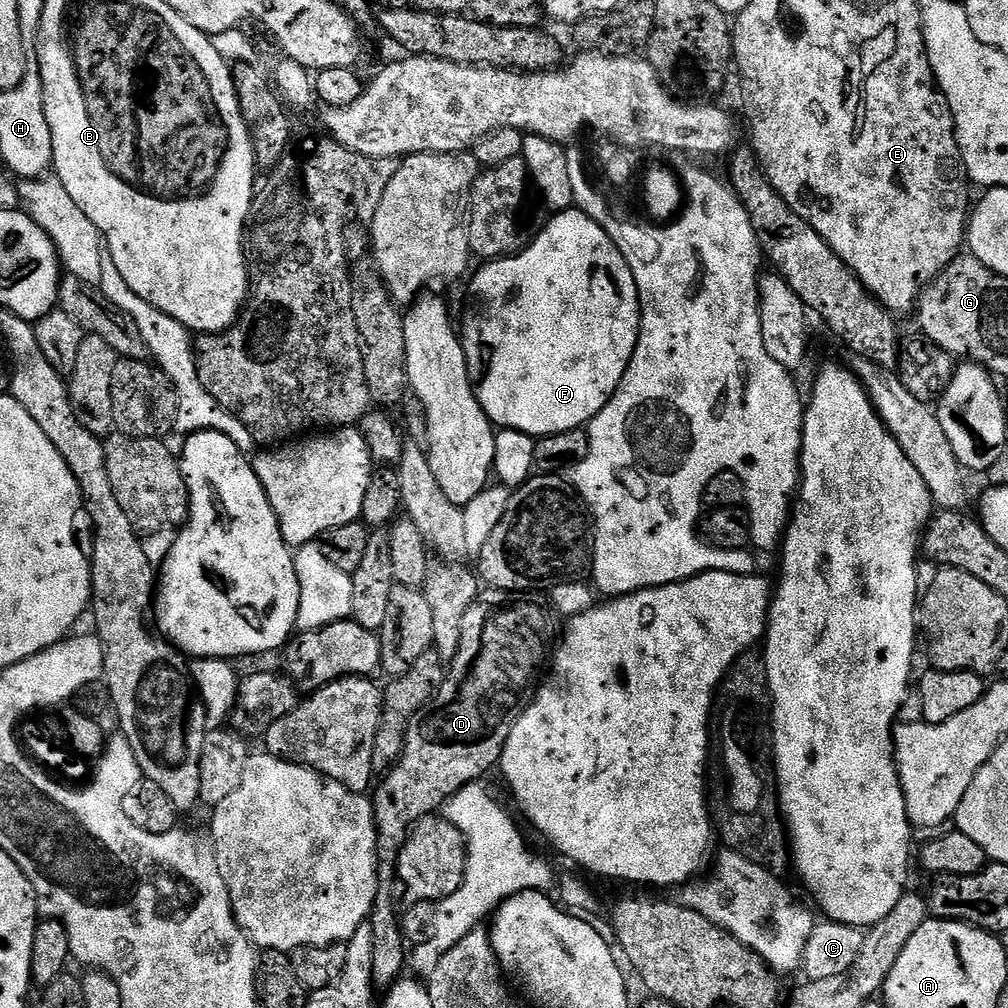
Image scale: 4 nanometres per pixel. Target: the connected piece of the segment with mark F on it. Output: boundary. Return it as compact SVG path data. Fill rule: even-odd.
M575 206L569 208L567 212L555 213L551 219L552 221L537 234L536 241L528 249L525 247L511 256L480 266L484 268L478 269L476 277L472 280L472 305L468 308L468 317L464 320L464 328L462 324L462 339L470 382L476 389L476 397L482 410L497 429L512 429L524 432L533 438L562 434L566 430L584 428L591 424L595 416L606 406L606 402L610 402L610 398L616 393L616 387L622 382L622 378L626 374L626 366L634 354L640 333L638 286L634 282L634 274L630 270L626 258L620 253L618 246L610 238L610 234L606 234L606 230L602 230L602 226L598 226L598 222L594 222L594 218L590 218Z

